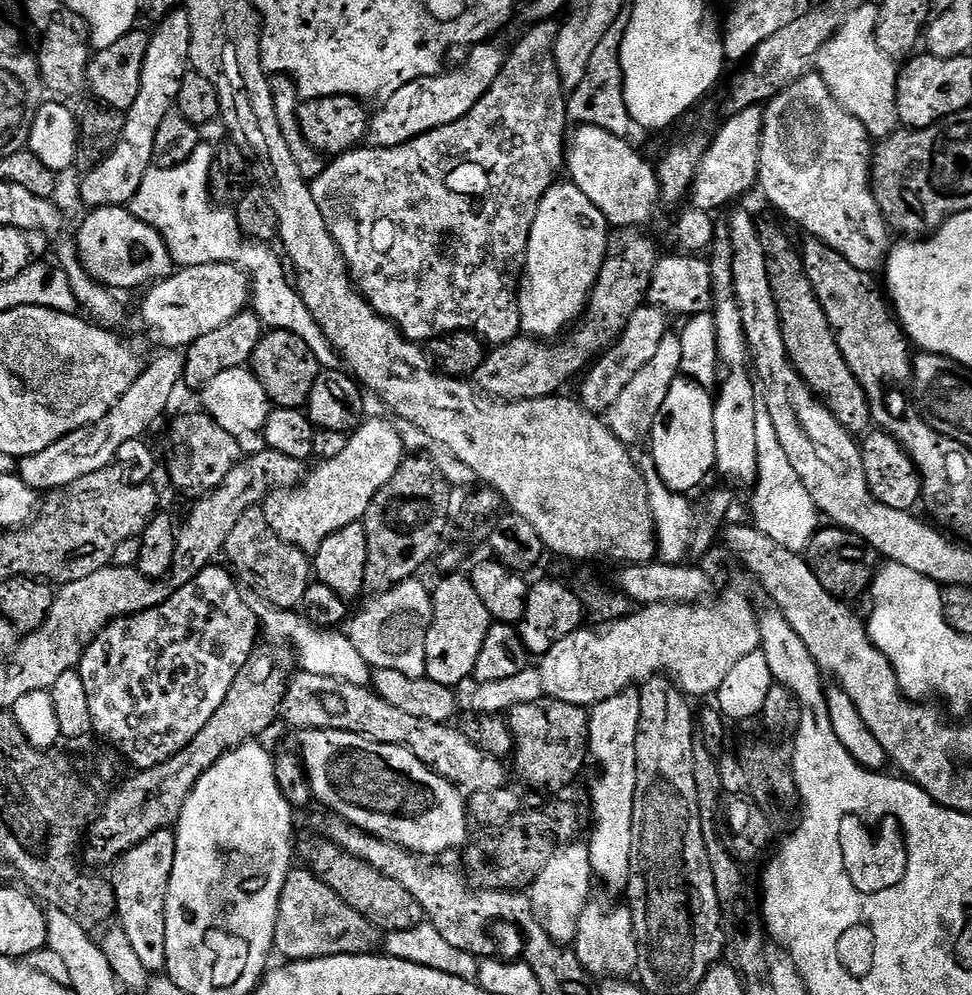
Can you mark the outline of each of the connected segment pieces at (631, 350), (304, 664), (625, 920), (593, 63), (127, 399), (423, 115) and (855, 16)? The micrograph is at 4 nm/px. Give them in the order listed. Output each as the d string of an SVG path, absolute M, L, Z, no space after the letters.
M643 306L634 310L619 339L583 373L579 381L578 399L588 411L604 414L610 406L614 406L614 402L618 402L618 397L622 395L622 390L626 390L630 378L634 378L634 374L638 374L638 370L642 370L642 366L646 366L646 362L654 358L662 338L669 335L668 320L669 317L661 308Z
M269 607L267 611L268 613L265 616L263 613L262 616L263 639L265 636L268 639L265 641L272 646L289 646L303 671L334 676L351 684L365 686L372 684L373 669L362 658L362 654L354 650L354 646L343 631L317 628L308 621L307 616L296 610Z
M596 898L585 906L579 920L574 951L589 977L628 978L639 969L640 943L634 930L631 907L607 904L606 901Z
M624 6L612 26L599 40L598 46L595 47L594 54L590 57L590 66L586 66L586 78L582 78L582 82L578 82L578 86L571 89L567 102L568 118L573 125L593 124L596 128L607 128L608 132L616 137L630 136L629 132L632 131L634 125L626 108L620 52L622 38L625 37L625 32L629 28L631 17L631 7Z
M164 350L159 354L161 356L154 357L149 364L147 361L134 386L130 386L124 397L96 424L74 430L44 450L23 457L19 461L18 475L26 482L26 486L36 489L37 493L47 494L54 488L64 488L70 482L78 482L78 478L86 478L86 474L94 474L94 470L113 467L122 442L141 439L145 435L144 431L167 410L176 387L181 387L184 352Z
M481 42L467 49L468 57L464 60L461 68L456 68L453 72L445 71L443 74L434 76L423 76L398 90L387 93L384 108L371 113L368 121L368 133L366 135L366 144L370 148L393 148L402 146L422 134L426 134L435 128L450 126L450 122L458 122L466 114L470 114L472 107L484 97L484 91L492 85L492 79L499 72L500 67L504 65L506 55L505 49L500 49L494 42Z
M866 2L845 18L822 46L814 61L815 71L826 82L830 94L858 121L869 137L883 138L897 131L897 61L891 60L876 41L879 7Z

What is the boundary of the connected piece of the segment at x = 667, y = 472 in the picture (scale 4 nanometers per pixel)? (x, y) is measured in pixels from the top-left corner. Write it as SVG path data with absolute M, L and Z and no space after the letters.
M677 378L670 386L670 394L666 394L666 402L662 402L662 410L658 410L658 418L654 418L654 426L650 437L650 455L654 458L654 466L662 478L664 487L669 492L692 494L692 491L703 482L716 467L716 451L714 450L714 396L709 389L695 384L687 378Z

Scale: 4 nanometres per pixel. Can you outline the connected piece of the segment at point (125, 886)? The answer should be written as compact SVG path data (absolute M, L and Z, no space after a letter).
M163 830L150 834L124 853L111 869L110 883L116 895L116 916L142 966L149 970L166 965L166 898L176 857L176 833Z

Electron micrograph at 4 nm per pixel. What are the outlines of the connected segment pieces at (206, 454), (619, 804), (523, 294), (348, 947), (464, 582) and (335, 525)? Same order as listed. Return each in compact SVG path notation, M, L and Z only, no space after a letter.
M200 410L188 412L168 428L168 476L180 488L212 492L242 458L240 444L241 441L222 430L212 416Z
M636 690L619 692L614 698L606 698L600 704L591 705L588 713L588 750L596 759L601 776L592 788L592 812L596 815L596 833L587 841L593 873L600 876L612 888L627 889L632 873L632 843L634 834L634 794L638 786L638 722L640 721L640 693Z
M553 184L538 206L528 253L524 256L524 271L518 285L521 333L548 342L583 317L592 287L608 257L609 233L610 225L602 210L576 184Z
M300 866L289 872L280 899L274 945L275 951L281 952L285 961L312 960L315 956L372 954L381 944L380 929L354 910L354 906L347 904L337 892L330 890L330 886L322 883L315 871Z
M448 574L432 592L432 624L426 634L425 677L442 686L452 688L471 677L476 670L478 654L482 654L482 642L493 624L492 615L486 610L478 590L474 590L467 575Z
M368 418L361 423L348 437L346 450L338 454L338 458L319 461L316 469L309 471L304 479L295 487L275 487L271 494L264 499L262 511L266 522L287 544L293 544L303 552L315 554L320 549L320 544L330 538L338 530L351 524L363 521L366 510L370 510L370 502L374 502L374 494L378 494L390 478L400 469L406 459L406 449L400 437L399 427L385 418Z

